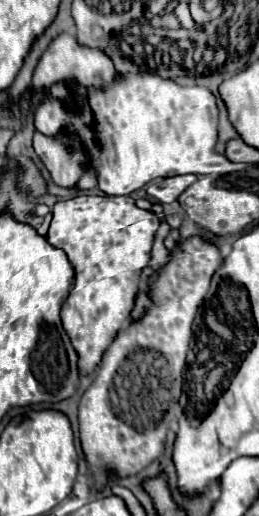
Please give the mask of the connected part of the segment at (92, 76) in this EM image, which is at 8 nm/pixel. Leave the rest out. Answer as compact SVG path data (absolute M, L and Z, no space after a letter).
M59 34L55 40L51 40L49 48L45 50L45 54L41 56L35 74L33 74L33 90L37 88L49 88L55 82L67 82L67 80L75 80L83 86L105 86L109 82L113 82L117 78L113 60L97 48L85 48L79 46L77 40L69 34Z

